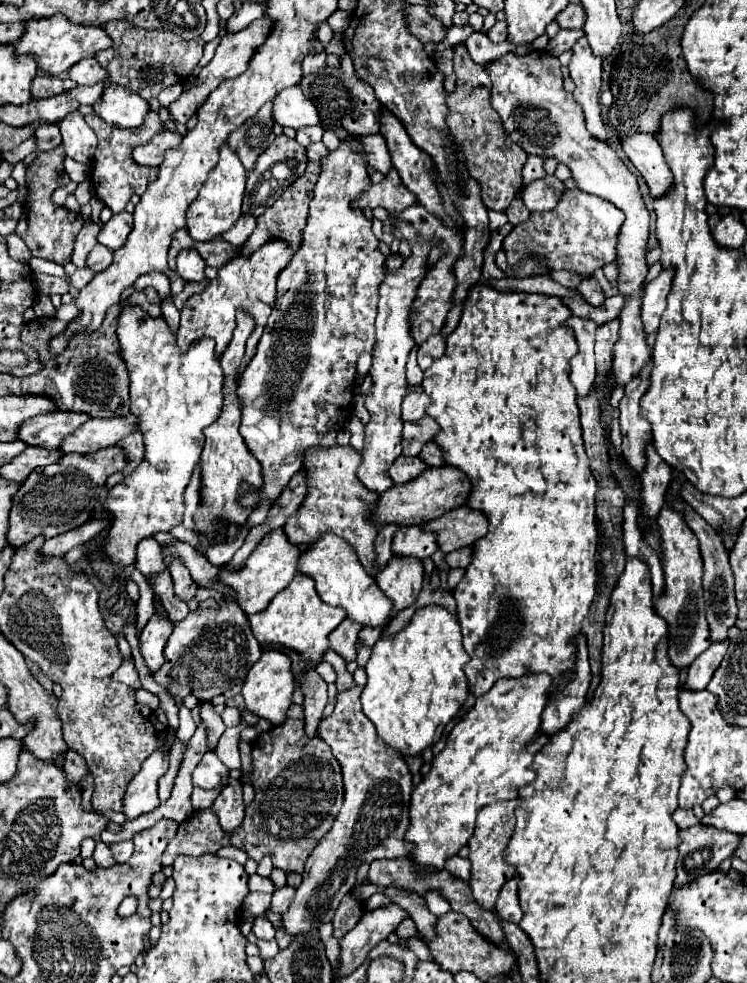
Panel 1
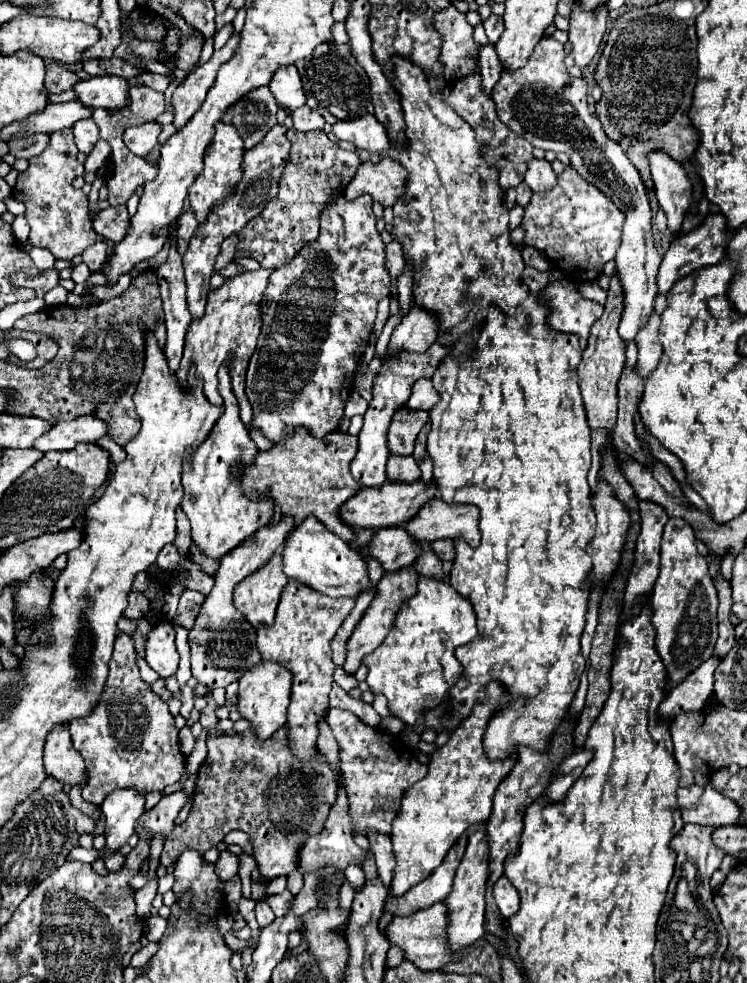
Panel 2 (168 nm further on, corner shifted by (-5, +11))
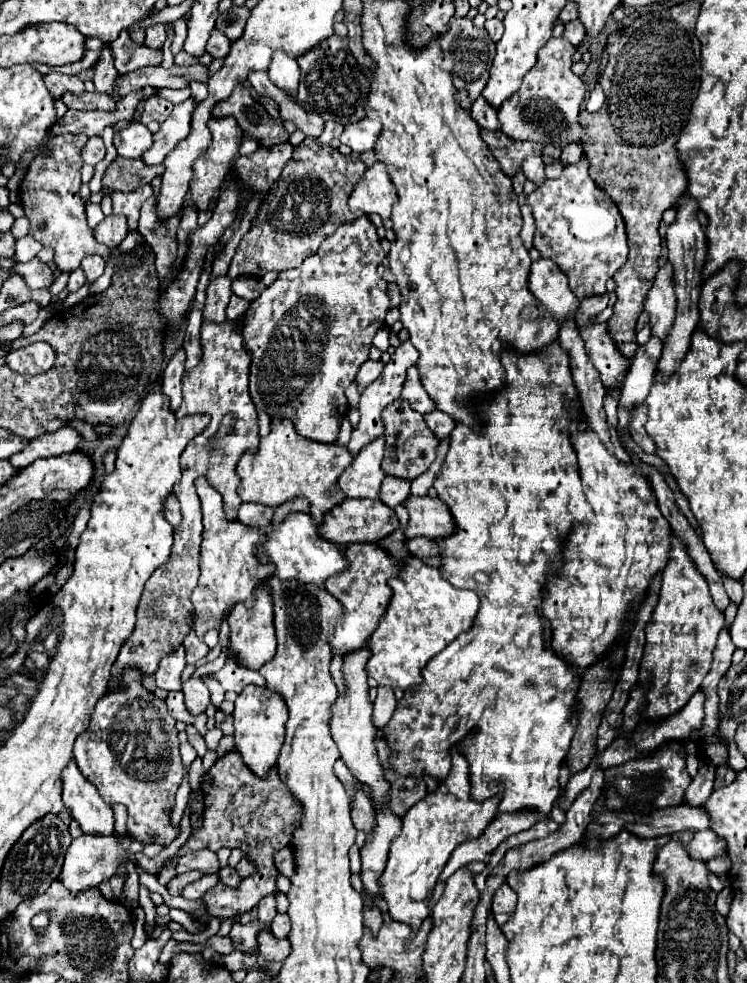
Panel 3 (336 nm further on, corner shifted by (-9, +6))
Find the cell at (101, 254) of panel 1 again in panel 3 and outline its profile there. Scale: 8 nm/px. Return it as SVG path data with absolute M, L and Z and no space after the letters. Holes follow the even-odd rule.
M90 255L90 257L84 257L82 259L82 265L80 265L82 269L84 269L84 273L86 273L86 281L96 281L102 273L104 273L104 267L106 267L106 263L104 263L104 259L102 257L98 257L98 255Z

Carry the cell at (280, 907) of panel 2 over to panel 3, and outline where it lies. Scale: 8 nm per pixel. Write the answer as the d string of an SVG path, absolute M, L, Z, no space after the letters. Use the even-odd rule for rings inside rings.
M278 913L274 917L274 921L270 923L270 929L272 929L272 933L278 939L284 939L288 935L288 931L290 931L290 917L288 917L288 913Z

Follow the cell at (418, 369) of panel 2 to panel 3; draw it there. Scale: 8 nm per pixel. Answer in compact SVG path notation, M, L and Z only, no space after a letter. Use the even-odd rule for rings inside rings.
M376 437L370 445L366 445L356 455L352 465L342 473L338 485L348 497L378 499L382 479L386 477L386 473L382 473L380 467L384 457L384 447L386 447L386 439Z

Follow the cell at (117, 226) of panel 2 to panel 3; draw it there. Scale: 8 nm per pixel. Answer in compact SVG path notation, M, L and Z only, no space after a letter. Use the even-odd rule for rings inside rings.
M110 215L110 217L104 217L98 227L94 229L94 235L100 243L108 245L108 247L118 247L124 237L128 235L128 223L126 223L126 217L122 215Z

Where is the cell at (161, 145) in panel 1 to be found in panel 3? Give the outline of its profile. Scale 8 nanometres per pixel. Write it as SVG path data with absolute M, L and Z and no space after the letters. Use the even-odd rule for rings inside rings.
M132 123L114 135L114 147L120 157L140 159L142 153L146 153L146 149L150 149L152 137L154 137L154 133L146 125Z

